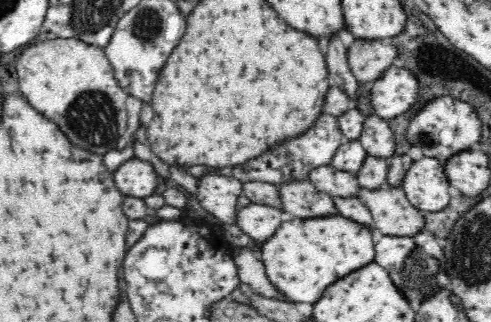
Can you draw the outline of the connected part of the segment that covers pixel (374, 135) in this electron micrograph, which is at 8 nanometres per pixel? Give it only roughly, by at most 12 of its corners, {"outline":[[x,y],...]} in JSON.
{"outline":[[367,117],[358,139],[376,159],[398,157],[396,138],[385,118]]}

